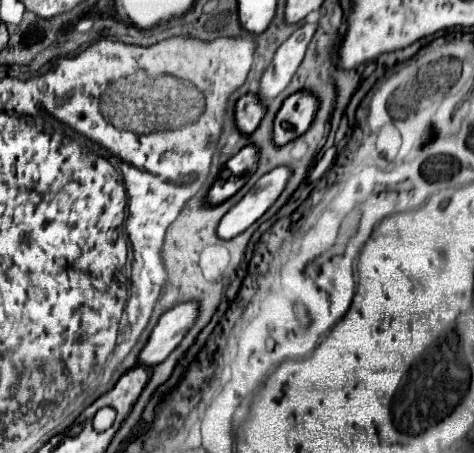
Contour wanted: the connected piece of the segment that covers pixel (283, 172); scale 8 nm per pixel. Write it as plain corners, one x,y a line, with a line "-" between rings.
274,168
266,172
244,196
238,204
234,204
220,220
216,234
222,240
230,240
242,234
248,226
252,226
280,196
286,182
290,178
290,168

